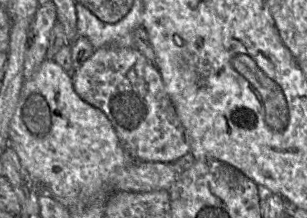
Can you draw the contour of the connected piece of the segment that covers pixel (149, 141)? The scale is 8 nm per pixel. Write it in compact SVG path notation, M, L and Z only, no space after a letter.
M95 49L92 56L71 75L75 92L108 117L122 146L135 160L174 163L190 153L188 137L159 70L137 49Z

